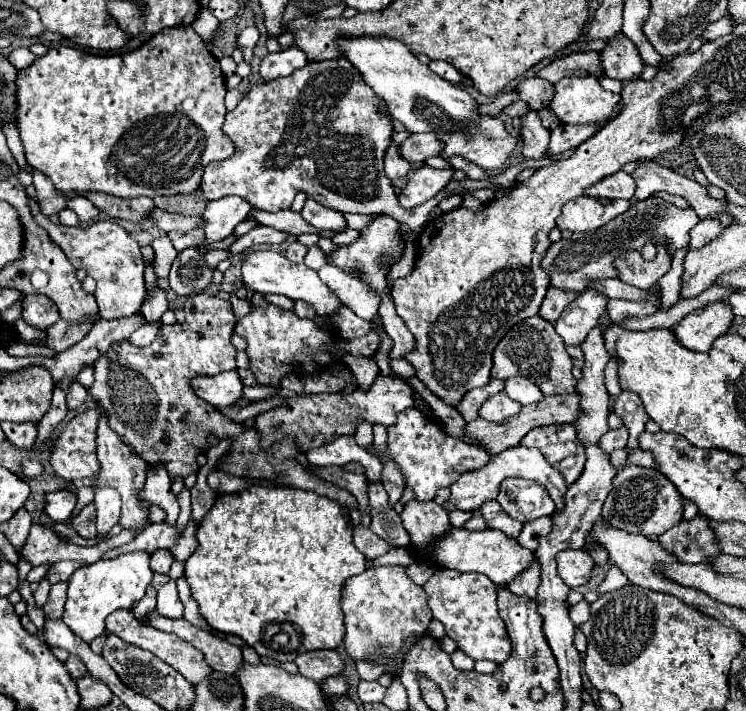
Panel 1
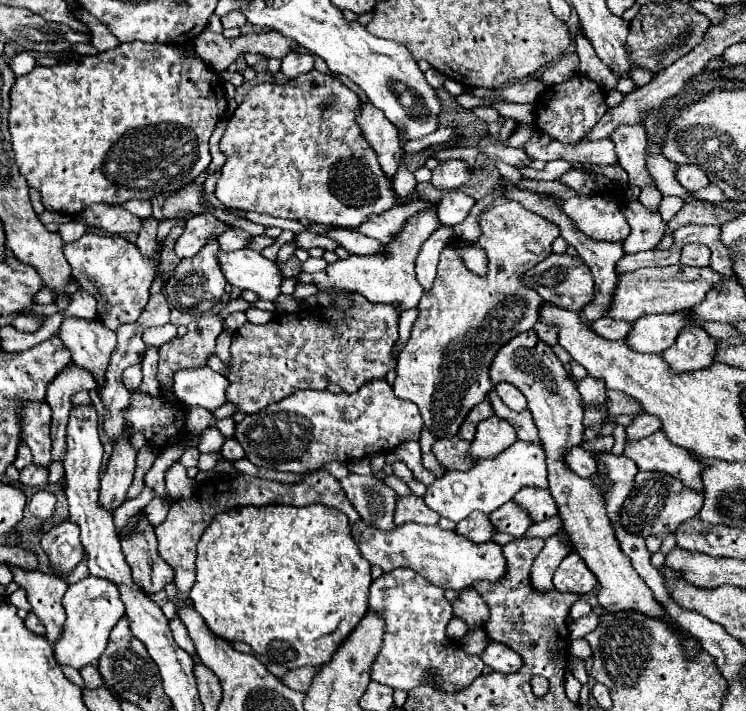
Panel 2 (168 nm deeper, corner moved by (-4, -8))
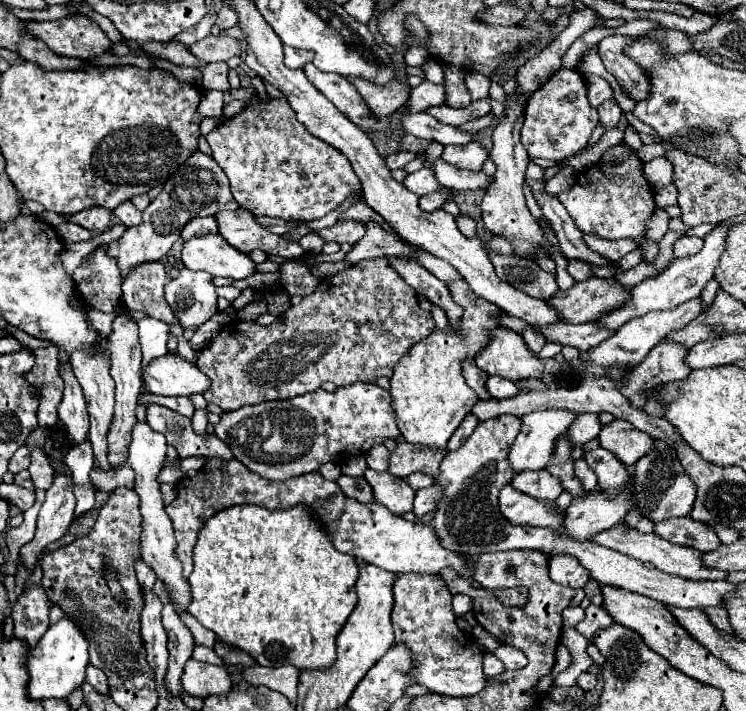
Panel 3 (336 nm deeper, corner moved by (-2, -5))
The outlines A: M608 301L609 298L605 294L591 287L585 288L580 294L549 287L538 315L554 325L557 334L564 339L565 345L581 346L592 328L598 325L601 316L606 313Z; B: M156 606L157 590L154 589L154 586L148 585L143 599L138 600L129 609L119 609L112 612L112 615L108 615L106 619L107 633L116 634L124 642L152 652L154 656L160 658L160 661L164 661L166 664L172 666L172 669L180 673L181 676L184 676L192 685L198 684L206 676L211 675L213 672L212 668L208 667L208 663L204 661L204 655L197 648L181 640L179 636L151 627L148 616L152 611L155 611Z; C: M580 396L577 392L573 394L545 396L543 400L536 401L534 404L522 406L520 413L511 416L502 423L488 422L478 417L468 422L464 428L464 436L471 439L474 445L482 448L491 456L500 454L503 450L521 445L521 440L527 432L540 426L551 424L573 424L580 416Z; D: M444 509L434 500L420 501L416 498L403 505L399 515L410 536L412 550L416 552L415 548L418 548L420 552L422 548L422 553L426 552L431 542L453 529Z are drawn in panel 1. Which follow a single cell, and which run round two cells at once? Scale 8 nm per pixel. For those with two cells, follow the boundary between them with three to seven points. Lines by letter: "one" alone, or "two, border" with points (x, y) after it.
A: two, border (578, 294), (559, 314), (554, 325)
B: two, border (129, 609), (137, 619), (150, 627)
C: one
D: one

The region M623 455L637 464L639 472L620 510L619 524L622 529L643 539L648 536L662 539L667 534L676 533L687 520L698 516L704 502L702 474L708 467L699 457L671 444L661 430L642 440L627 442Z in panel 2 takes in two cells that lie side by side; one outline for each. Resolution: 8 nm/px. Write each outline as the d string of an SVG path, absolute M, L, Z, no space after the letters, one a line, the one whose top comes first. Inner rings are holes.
M661 430L642 440L627 442L623 455L637 464L638 471L669 474L682 481L685 488L697 493L704 492L702 474L708 466L692 452L671 444Z
M639 471L634 477L632 491L629 492L620 510L619 524L630 534L643 539L648 536L663 538L676 530L687 520L697 517L702 510L703 493L697 493L685 488L682 481L663 474L662 472Z

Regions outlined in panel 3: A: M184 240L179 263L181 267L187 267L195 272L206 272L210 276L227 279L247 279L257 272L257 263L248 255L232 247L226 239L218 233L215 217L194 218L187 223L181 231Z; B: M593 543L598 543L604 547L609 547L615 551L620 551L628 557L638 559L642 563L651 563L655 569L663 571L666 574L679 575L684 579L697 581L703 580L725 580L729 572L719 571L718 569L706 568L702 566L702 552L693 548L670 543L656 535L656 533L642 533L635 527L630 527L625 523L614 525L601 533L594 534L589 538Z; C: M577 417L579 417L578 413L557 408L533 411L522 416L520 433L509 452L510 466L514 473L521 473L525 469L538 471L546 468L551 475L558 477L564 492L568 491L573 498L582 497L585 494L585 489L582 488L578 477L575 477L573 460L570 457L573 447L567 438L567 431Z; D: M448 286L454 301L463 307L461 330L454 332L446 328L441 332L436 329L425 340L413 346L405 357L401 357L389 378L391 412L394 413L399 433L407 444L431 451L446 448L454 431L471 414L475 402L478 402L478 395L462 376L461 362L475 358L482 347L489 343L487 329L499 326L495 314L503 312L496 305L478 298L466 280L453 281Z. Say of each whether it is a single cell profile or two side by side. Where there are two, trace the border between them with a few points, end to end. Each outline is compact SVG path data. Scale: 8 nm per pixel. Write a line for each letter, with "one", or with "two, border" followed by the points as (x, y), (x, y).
A: two, border (217, 233), (210, 232), (200, 236), (193, 236), (184, 241)
B: one
C: two, border (566, 434), (564, 433), (557, 440), (553, 454), (545, 467)
D: one

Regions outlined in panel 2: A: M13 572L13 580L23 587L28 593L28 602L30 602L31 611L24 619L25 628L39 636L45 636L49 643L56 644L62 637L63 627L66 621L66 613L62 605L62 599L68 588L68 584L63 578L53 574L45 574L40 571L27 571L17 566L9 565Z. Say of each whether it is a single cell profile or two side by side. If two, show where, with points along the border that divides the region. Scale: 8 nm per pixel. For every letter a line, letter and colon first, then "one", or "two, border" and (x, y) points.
A: two, border (30, 611), (44, 626), (45, 635)

